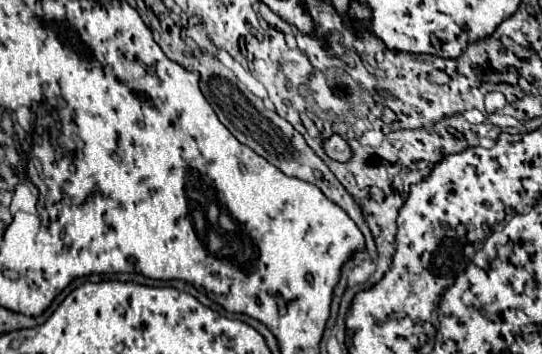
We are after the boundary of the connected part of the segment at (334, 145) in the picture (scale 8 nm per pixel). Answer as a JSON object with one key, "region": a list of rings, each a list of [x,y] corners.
{"region":[[[331,135],[331,137],[323,139],[323,149],[325,149],[325,153],[327,153],[331,159],[335,159],[335,161],[347,161],[349,155],[351,155],[349,145],[347,145],[345,139],[339,137],[339,135]]]}

